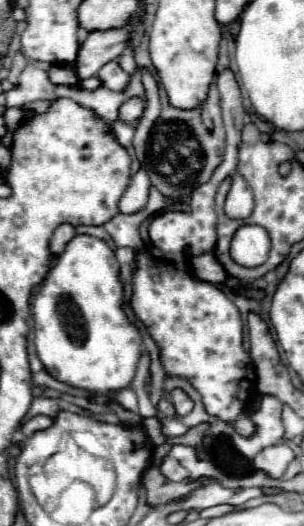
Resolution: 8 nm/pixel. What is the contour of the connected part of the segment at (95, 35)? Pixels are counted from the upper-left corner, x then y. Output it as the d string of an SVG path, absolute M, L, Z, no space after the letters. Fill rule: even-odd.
M130 22L124 28L110 28L110 30L94 30L88 32L88 38L80 46L78 60L76 60L76 72L78 76L90 78L94 76L106 62L116 60L120 52L126 46L126 40L134 34L134 22Z

